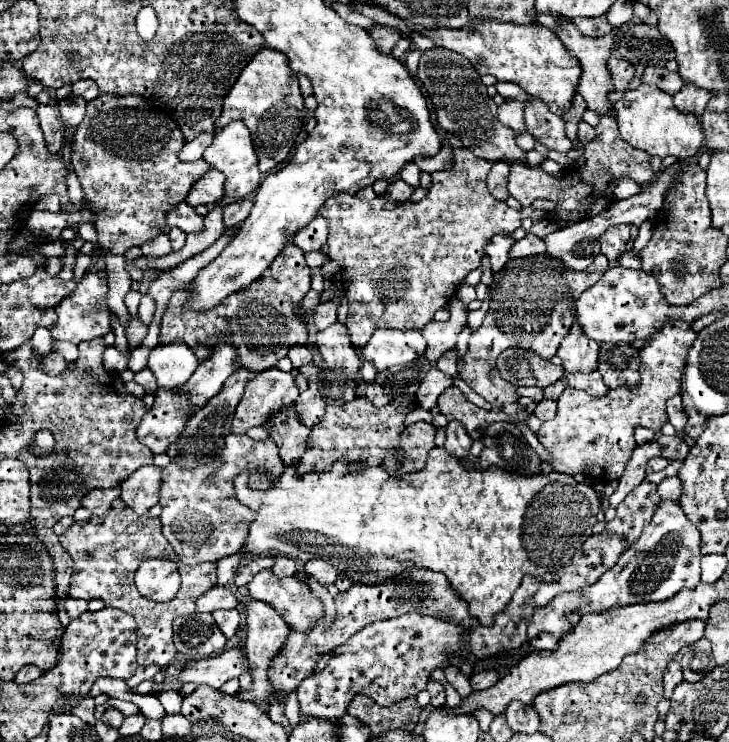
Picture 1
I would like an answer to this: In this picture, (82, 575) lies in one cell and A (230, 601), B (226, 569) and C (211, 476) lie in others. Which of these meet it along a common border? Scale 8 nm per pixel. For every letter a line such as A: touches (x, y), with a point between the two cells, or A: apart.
A: touches (200, 596)
B: touches (216, 572)
C: touches (175, 552)

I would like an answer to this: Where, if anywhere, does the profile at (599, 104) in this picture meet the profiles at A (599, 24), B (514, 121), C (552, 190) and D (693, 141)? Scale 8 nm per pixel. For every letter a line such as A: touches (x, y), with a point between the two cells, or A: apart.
A: touches (588, 35)
B: apart
C: touches (608, 115)
D: touches (614, 110)

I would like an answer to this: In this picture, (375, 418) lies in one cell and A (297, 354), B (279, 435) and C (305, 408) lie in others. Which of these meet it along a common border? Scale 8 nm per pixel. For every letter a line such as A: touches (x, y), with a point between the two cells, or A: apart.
A: apart
B: touches (306, 446)
C: touches (321, 418)

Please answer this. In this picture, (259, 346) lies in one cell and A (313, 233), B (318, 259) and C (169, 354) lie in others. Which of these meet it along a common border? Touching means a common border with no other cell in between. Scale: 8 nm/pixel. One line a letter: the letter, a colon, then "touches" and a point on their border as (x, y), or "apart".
A: touches (298, 247)
B: touches (306, 261)
C: touches (184, 344)

